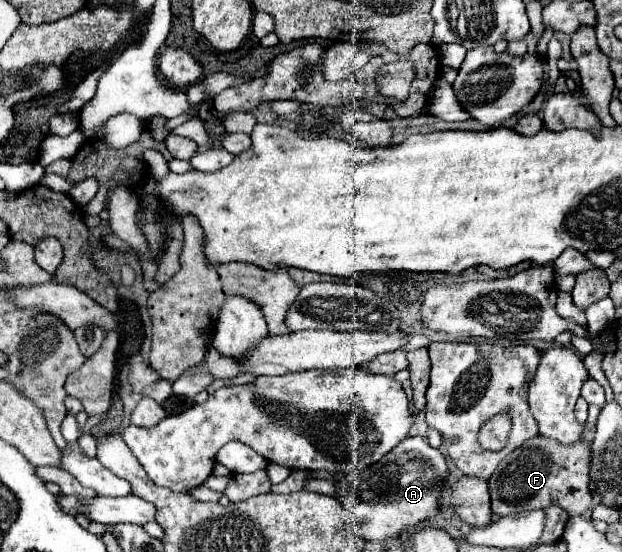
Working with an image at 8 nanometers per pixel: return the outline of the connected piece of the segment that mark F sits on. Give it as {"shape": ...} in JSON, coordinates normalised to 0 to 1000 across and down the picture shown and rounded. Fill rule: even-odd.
{"shape":[[[870,788],[844,799],[822,824],[815,842],[799,850],[786,868],[789,922],[802,937],[834,926],[876,922],[883,915],[905,918],[918,937],[941,933],[950,918],[950,803],[931,795],[921,806],[895,803],[892,795],[876,795]]]}

